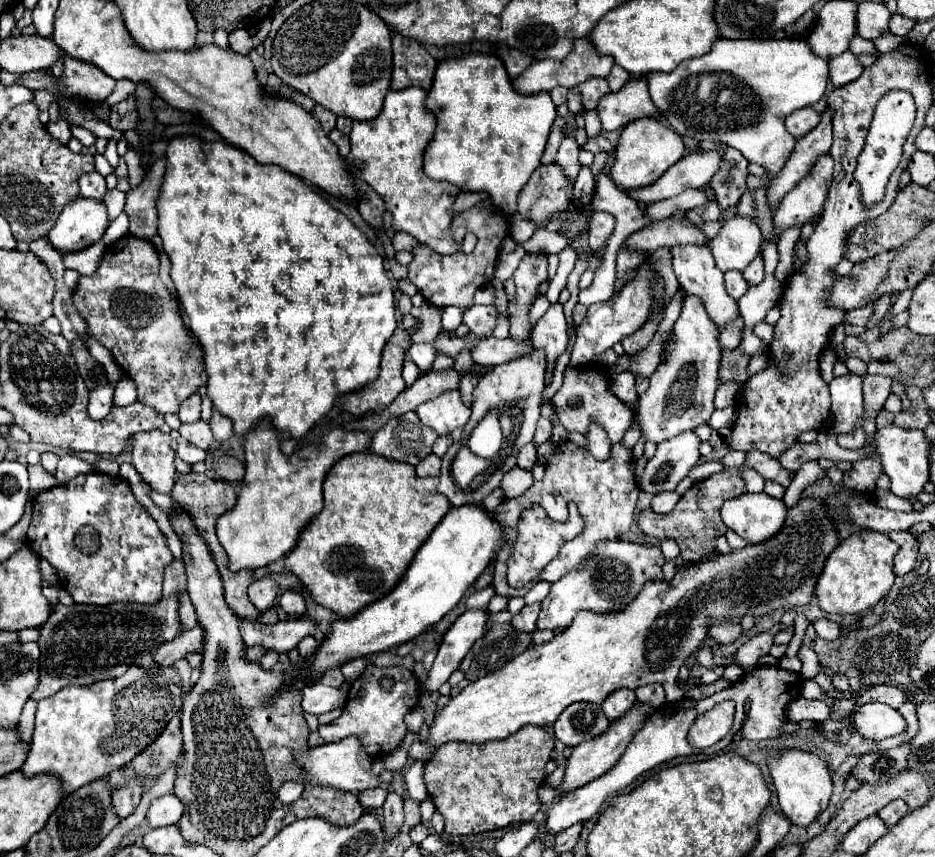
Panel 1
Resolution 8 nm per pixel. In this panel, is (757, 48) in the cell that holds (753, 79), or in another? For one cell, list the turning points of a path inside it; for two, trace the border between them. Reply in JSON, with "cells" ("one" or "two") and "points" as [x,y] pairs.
{"cells":"one","points":[[750,61]]}

